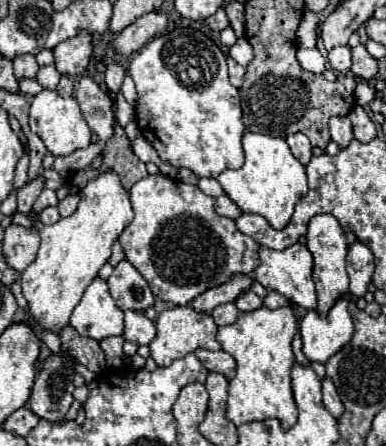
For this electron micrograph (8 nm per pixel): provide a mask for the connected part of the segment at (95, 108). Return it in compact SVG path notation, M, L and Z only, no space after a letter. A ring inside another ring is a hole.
M82 77L74 91L74 99L80 105L84 121L88 123L92 133L98 135L98 145L104 147L106 141L112 137L116 125L108 91L104 91L92 77Z

